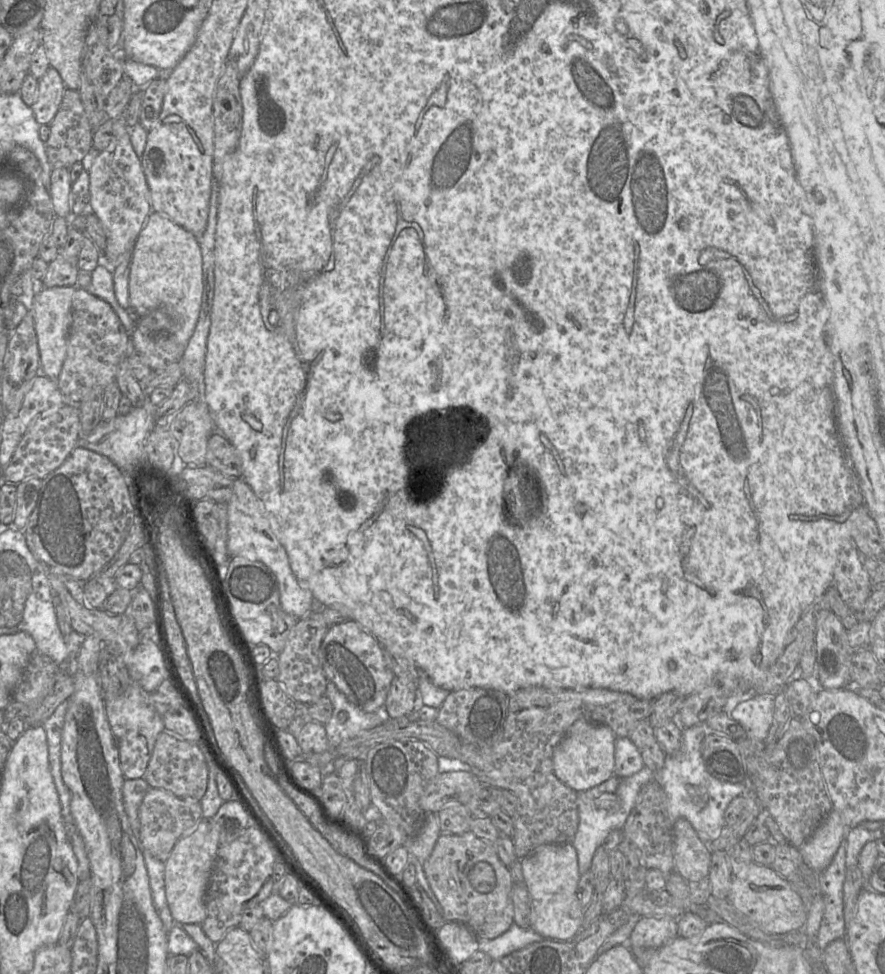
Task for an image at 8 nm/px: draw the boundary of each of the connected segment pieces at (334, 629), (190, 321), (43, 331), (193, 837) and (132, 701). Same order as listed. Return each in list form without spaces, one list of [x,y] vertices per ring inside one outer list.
[[[356,621],[329,626],[321,643],[320,660],[327,680],[334,683],[353,705],[373,713],[385,704],[395,675],[385,661],[382,646]]]
[[[152,211],[135,241],[131,254],[129,302],[134,317],[137,319],[156,309],[166,310],[175,326],[177,343],[187,344],[199,318],[202,294],[202,253],[199,240],[169,217]]]
[[[78,286],[40,287],[32,304],[32,315],[38,339],[41,373],[57,380],[68,349],[68,339],[72,322],[72,298]]]
[[[206,819],[200,822],[175,844],[164,862],[164,884],[171,915],[177,923],[199,924],[206,918],[205,892],[219,848],[217,832]]]
[[[133,680],[122,695],[117,698],[105,698],[105,711],[120,756],[120,766],[125,779],[143,778],[153,754],[157,737],[165,730],[162,716],[155,710],[150,702],[150,693],[145,691],[139,681]]]

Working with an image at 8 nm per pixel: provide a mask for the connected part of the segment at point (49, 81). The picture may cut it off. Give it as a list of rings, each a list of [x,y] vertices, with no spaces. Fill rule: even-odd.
[[[50,66],[38,80],[38,96],[31,106],[35,120],[40,125],[49,125],[53,120],[61,105],[65,89],[59,72]]]

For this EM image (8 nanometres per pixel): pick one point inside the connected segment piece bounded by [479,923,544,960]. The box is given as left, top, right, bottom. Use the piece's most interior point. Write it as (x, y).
(515, 938)

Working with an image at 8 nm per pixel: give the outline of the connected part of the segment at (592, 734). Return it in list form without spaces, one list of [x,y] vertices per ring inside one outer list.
[[[588,720],[576,721],[553,752],[553,773],[576,792],[586,791],[614,775],[616,735],[610,727]]]

